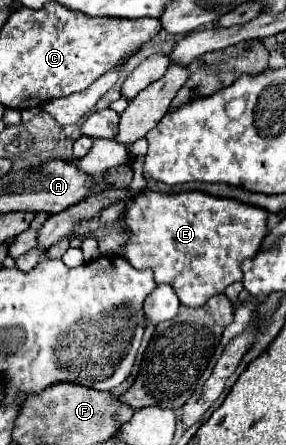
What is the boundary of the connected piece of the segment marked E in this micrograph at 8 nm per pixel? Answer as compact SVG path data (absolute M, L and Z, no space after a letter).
M145 191L127 205L125 223L129 229L129 241L125 247L125 259L135 269L153 269L157 283L169 283L181 305L201 307L207 299L221 295L231 283L241 281L241 261L253 257L261 249L261 241L267 235L267 215L263 207L247 205L235 199L221 199L201 191L183 191L177 195Z

